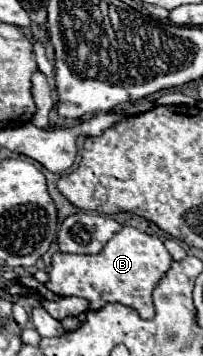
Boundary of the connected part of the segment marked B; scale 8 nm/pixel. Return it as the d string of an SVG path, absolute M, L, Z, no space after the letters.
M125 225L115 233L109 243L97 255L69 255L57 251L51 261L49 281L45 283L55 295L75 295L89 301L89 311L99 311L109 303L121 303L133 307L141 317L149 319L155 315L151 293L159 277L169 269L171 255L163 241L151 237L131 225Z

